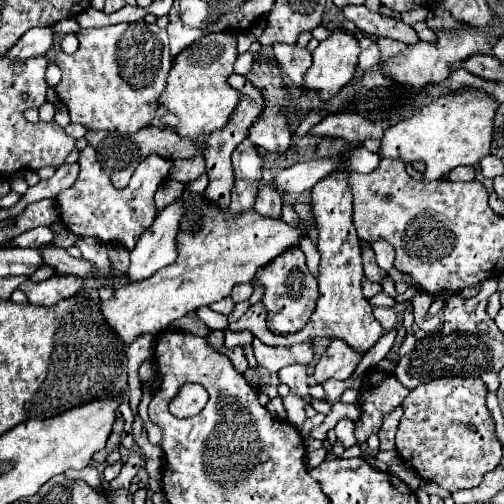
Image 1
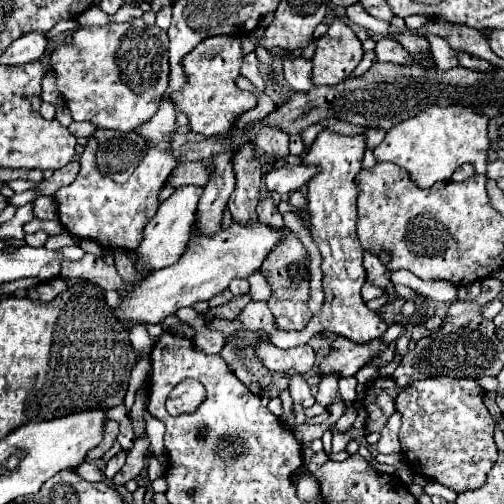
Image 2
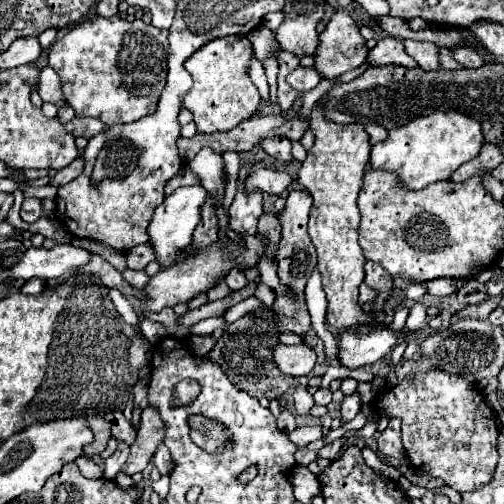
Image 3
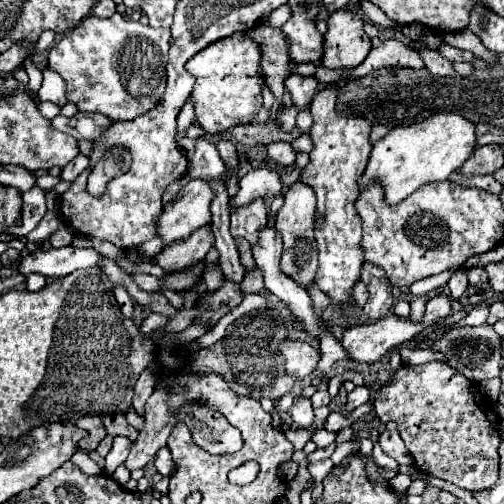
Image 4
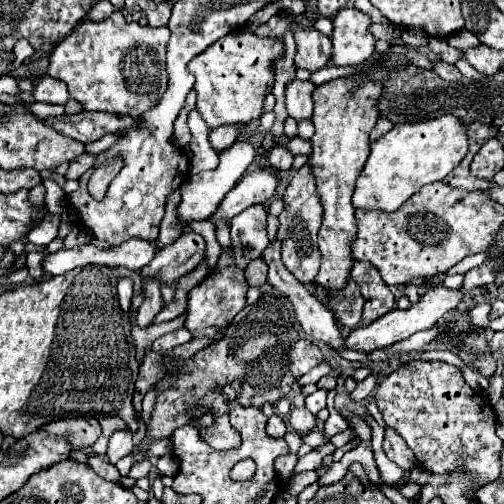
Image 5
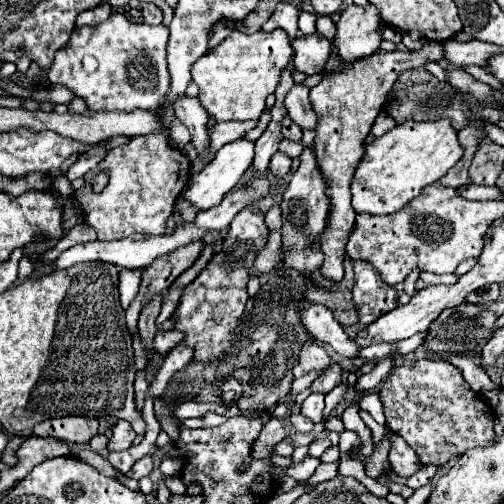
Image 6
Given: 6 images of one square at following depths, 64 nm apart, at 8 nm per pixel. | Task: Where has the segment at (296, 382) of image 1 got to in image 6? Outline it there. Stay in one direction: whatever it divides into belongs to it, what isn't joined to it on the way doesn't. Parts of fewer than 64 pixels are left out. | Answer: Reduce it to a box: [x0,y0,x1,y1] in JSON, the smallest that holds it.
[290,414,314,432]

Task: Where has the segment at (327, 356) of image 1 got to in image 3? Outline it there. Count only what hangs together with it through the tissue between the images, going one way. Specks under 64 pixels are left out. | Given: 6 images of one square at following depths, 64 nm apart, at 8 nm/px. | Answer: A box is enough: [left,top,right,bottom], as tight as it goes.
[338,326,404,370]

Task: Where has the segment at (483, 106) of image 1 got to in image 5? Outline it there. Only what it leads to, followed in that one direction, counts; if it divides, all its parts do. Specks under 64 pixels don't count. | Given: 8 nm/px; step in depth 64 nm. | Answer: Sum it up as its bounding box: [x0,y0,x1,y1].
[354,114,468,212]

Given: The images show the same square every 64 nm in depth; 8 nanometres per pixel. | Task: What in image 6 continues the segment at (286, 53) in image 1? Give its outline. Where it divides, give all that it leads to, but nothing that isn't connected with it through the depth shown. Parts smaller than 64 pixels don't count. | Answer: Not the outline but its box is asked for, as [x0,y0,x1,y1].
[284,84,316,130]

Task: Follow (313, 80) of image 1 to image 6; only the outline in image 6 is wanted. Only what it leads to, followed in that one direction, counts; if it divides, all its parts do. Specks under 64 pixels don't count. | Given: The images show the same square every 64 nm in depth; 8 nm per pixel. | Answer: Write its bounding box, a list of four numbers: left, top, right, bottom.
[334,6,382,64]

